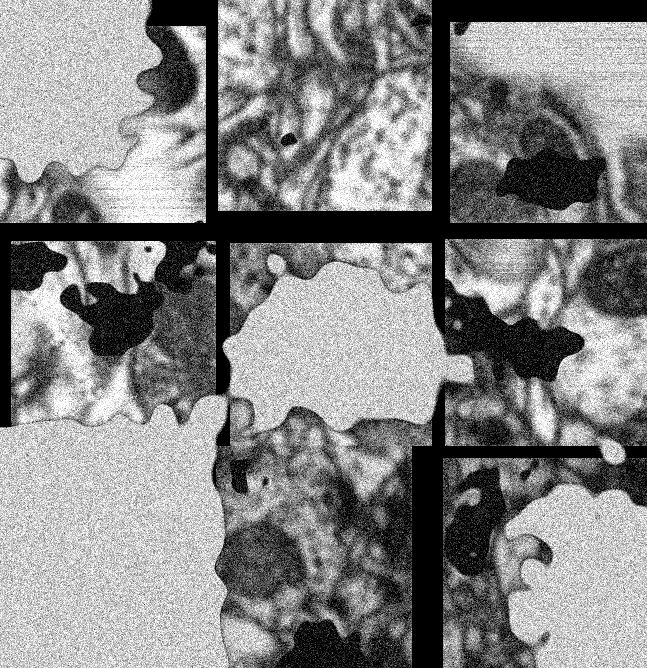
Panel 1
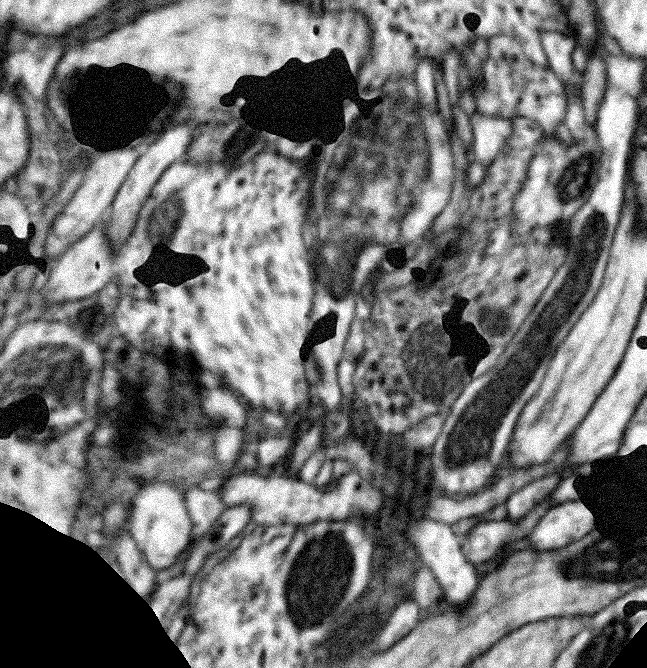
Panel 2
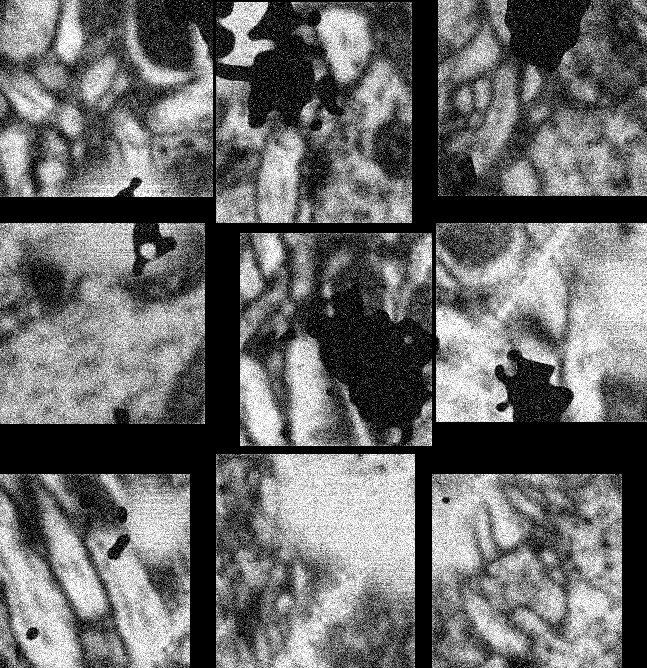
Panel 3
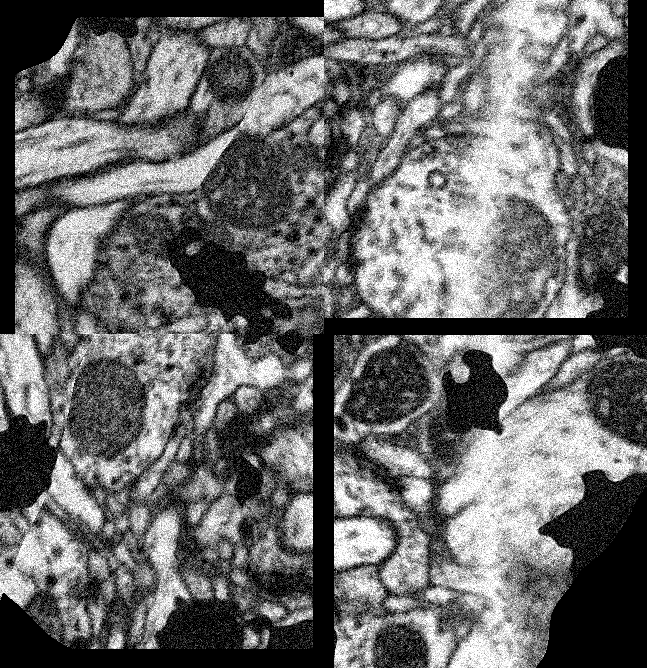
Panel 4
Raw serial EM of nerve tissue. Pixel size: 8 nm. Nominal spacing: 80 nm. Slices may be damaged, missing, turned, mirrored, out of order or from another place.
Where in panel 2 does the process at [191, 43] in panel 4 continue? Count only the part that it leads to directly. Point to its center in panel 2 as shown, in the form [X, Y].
[584, 361]

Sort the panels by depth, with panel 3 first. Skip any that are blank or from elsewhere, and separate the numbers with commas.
3, 2, 1, 4

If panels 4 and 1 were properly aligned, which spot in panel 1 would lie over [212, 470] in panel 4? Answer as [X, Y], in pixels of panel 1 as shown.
[399, 580]

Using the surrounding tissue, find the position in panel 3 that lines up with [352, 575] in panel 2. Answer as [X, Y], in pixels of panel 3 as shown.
[138, 52]

